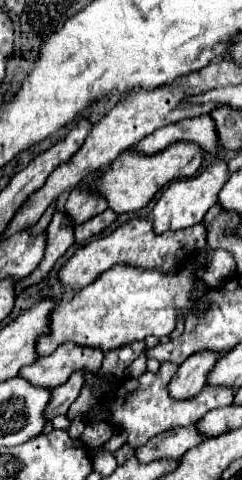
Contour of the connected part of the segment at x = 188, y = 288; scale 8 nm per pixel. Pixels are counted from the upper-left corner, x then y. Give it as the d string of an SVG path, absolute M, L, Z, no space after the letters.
M188 260L182 268L170 276L150 270L138 270L128 266L114 266L98 276L86 288L74 292L70 298L62 298L48 318L48 332L36 340L38 358L48 356L64 342L74 342L84 348L100 348L102 352L144 340L146 336L168 336L176 326L176 314L186 316L194 310L188 296L194 290L196 260Z

